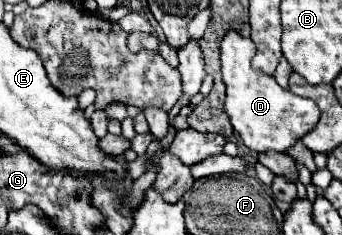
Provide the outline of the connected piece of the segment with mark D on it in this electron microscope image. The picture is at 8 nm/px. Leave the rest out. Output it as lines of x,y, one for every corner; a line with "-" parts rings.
227,31
225,39
221,41
221,71
223,81
227,85
227,99
225,99
225,111
231,119
233,129
241,135
243,143
261,153
261,151
287,151
297,139
301,139
307,131
311,131
319,121
319,107
305,97
297,97
295,93
283,89
277,85
277,81
271,75
265,75
251,67
251,59
255,55
255,43
249,37
243,37
239,31

